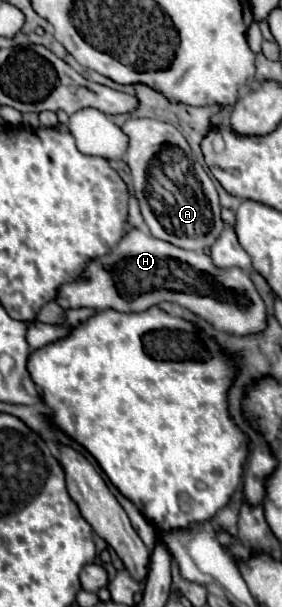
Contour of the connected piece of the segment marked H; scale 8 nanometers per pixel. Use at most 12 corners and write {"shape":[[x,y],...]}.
{"shape":[[131,230],[57,304],[177,302],[229,334],[265,328],[249,274]]}

